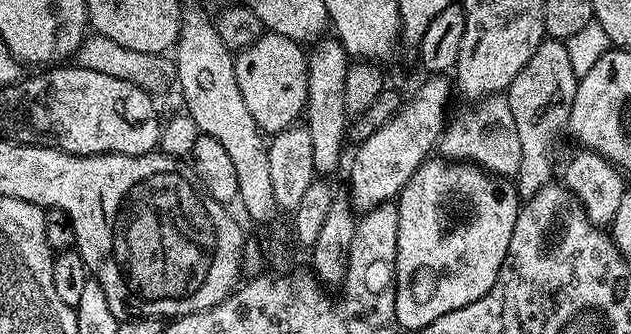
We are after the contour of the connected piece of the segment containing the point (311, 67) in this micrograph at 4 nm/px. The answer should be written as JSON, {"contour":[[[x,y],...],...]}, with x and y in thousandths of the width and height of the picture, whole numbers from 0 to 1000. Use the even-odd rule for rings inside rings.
{"contour":[[[520,108],[499,153],[487,162],[483,380],[494,410],[496,491],[499,518],[506,527],[518,527],[512,521],[525,521],[537,497],[537,458],[544,449],[544,401],[547,413],[547,386],[553,371],[553,344],[547,323],[547,228],[552,195],[550,153],[525,108]]]}

